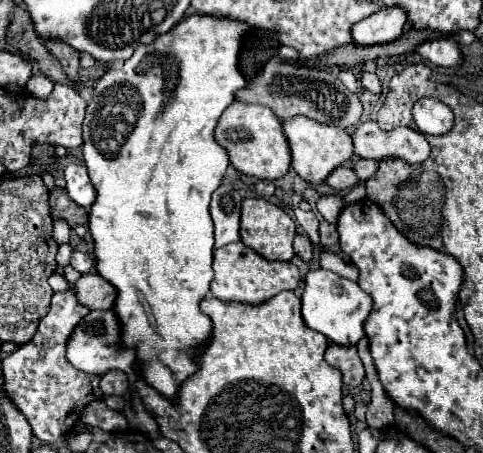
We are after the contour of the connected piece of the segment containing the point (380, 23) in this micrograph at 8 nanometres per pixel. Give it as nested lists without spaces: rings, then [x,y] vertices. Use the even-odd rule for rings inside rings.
[[[386,8],[354,24],[352,42],[358,46],[394,42],[402,36],[404,24],[406,24],[406,12],[402,12],[402,8]]]

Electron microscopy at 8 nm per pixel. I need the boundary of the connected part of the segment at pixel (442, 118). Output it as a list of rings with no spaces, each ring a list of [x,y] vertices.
[[[422,98],[412,108],[412,118],[422,134],[446,134],[454,124],[452,110],[434,98]]]

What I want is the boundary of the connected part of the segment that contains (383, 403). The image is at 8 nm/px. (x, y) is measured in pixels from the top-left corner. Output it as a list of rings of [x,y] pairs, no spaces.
[[[364,336],[358,344],[358,356],[362,358],[364,362],[364,368],[366,368],[366,378],[372,386],[372,402],[368,406],[368,412],[366,412],[366,422],[370,428],[386,428],[394,422],[394,402],[388,400],[380,380],[378,380],[378,374],[376,374],[376,368],[374,368],[373,358],[368,352],[368,338]]]

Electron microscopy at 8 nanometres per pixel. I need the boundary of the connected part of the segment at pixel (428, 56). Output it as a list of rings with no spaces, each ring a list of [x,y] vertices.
[[[438,38],[432,42],[424,42],[418,46],[418,54],[424,60],[430,60],[436,66],[444,68],[456,68],[462,64],[462,50],[456,40],[452,38]]]

